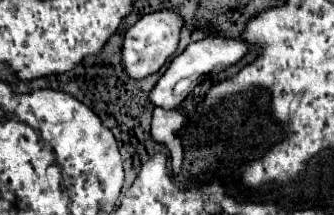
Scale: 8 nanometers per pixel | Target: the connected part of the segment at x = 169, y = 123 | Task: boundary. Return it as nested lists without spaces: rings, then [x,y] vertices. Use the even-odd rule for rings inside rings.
[[[154,108],[154,114],[152,114],[152,138],[158,144],[168,148],[174,176],[180,174],[180,166],[182,166],[182,160],[184,160],[182,134],[180,134],[184,126],[186,126],[186,118],[180,112],[176,112],[176,110],[164,112],[162,108]]]

